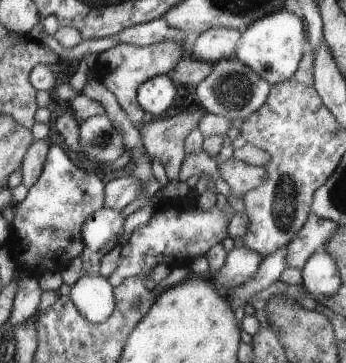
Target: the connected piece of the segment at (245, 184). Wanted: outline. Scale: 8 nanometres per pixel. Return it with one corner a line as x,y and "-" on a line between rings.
218,155
214,157
217,162
217,170
222,175
224,182
232,190
232,197
227,200
227,204
234,211
244,210
243,197
254,188
257,188
265,178
265,171
262,167
251,166
234,157
229,160
220,160

